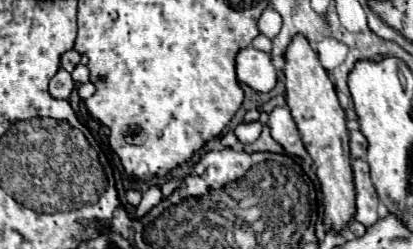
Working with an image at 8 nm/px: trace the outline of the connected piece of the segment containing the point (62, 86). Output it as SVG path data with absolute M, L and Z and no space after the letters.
M59 69L57 75L49 83L49 93L57 99L69 99L73 87L75 87L75 83L73 83L71 75L65 69Z

